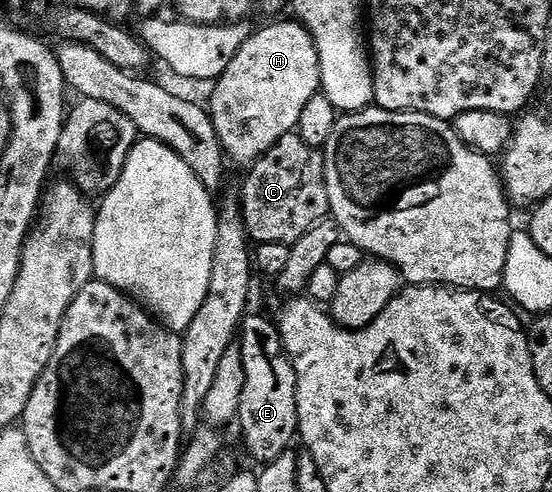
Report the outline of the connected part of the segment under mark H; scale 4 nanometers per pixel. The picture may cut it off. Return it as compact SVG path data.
M276 19L267 22L263 29L252 31L251 36L237 50L237 54L229 62L225 74L214 81L211 92L209 111L211 121L217 130L217 138L221 142L228 161L236 160L239 164L250 166L259 157L267 153L281 138L292 135L299 127L301 110L309 103L309 98L320 95L321 70L319 69L319 55L315 49L315 39L310 30L298 19Z

